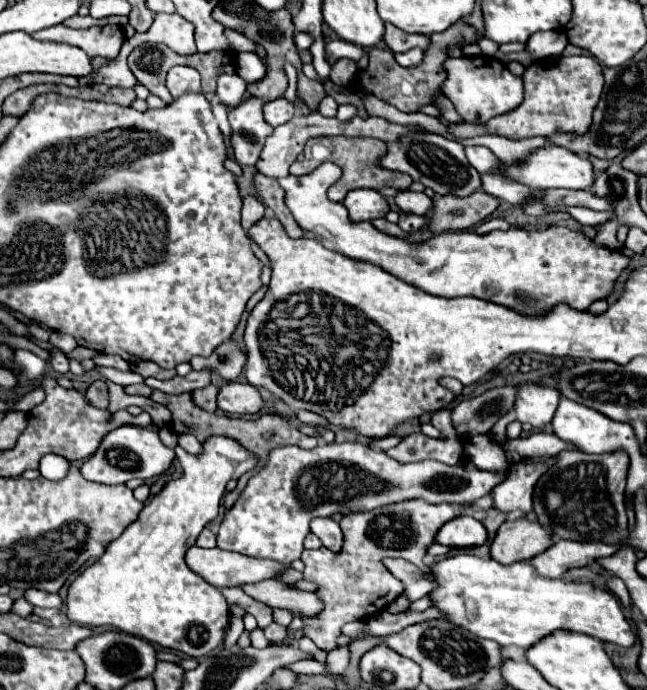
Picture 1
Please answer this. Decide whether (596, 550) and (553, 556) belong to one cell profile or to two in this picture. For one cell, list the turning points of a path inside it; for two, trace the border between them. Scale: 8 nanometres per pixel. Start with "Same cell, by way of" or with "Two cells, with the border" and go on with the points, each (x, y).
Same cell, by way of (574, 555)

